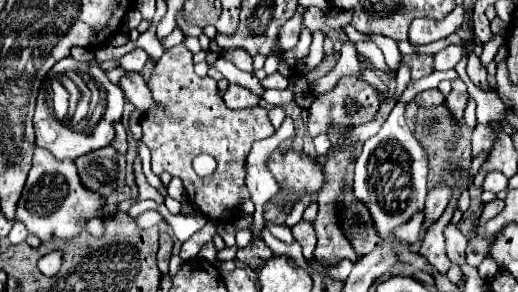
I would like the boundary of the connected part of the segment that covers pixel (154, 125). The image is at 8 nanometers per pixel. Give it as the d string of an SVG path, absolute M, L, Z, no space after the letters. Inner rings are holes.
M180 43L172 49L168 49L156 63L148 87L152 91L152 99L156 101L156 105L144 113L144 117L140 119L142 125L142 143L150 149L152 153L152 173L160 175L160 173L170 173L176 175L184 181L184 189L190 197L190 201L204 213L206 219L212 221L232 221L236 217L236 203L240 203L242 199L250 199L248 189L244 185L244 175L246 175L246 157L250 153L250 147L254 141L258 139L266 139L270 135L274 135L274 127L268 121L268 111L264 111L264 107L250 107L250 109L228 109L224 105L224 101L218 97L218 89L216 89L216 81L212 77L198 77L194 73L194 65L192 65L192 53ZM200 153L208 153L216 159L218 167L210 177L198 177L192 169L192 159Z

